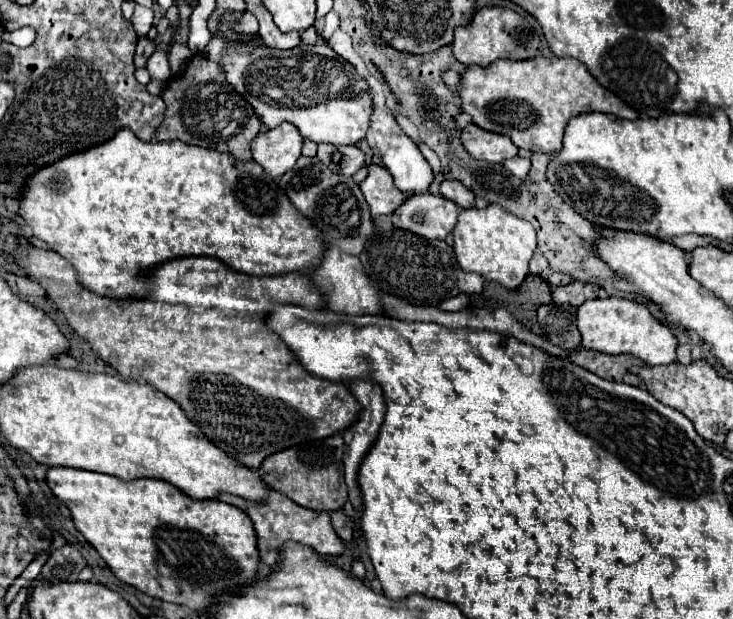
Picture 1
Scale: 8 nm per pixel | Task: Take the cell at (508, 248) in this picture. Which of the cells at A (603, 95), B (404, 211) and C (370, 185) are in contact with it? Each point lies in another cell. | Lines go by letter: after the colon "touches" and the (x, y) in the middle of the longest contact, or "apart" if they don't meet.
A: apart
B: touches (456, 220)
C: apart

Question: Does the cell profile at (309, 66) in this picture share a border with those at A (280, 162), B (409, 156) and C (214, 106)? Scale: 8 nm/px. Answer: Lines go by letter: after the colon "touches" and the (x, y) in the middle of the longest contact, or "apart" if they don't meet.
A: touches (289, 123)
B: touches (369, 120)
C: touches (240, 95)

